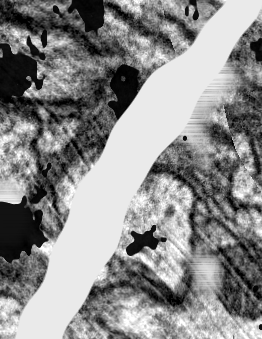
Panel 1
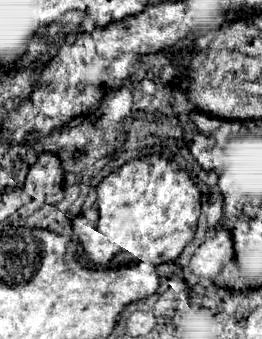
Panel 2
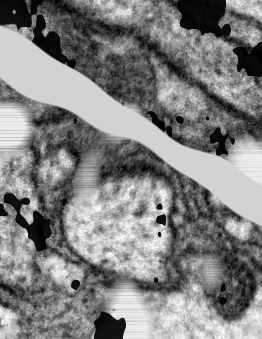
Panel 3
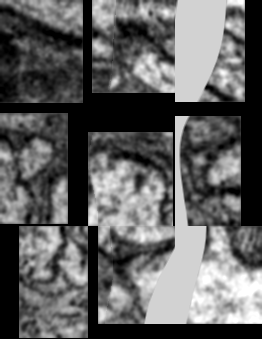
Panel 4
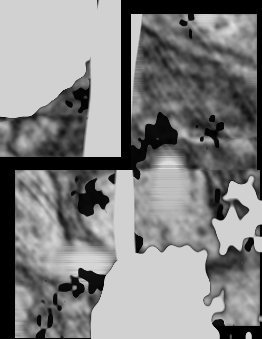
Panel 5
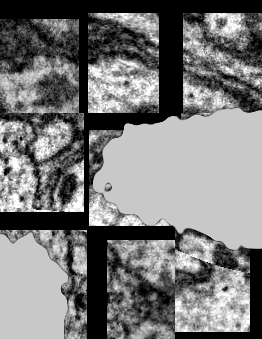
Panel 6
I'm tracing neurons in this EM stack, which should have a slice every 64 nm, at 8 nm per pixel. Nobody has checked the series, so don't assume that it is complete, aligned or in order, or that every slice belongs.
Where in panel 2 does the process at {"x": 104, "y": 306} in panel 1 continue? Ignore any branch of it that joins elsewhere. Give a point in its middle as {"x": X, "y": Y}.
{"x": 25, "y": 299}

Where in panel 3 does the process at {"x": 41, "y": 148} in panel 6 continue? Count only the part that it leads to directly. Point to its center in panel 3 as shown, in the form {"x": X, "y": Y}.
{"x": 53, "y": 172}

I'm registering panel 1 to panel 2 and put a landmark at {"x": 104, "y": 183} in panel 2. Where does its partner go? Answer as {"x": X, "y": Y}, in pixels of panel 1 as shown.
{"x": 191, "y": 192}

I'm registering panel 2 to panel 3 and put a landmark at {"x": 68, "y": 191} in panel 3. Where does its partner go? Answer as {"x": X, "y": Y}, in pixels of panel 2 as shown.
{"x": 192, "y": 174}

